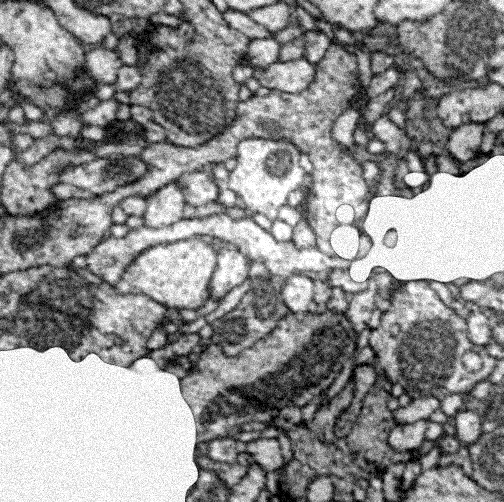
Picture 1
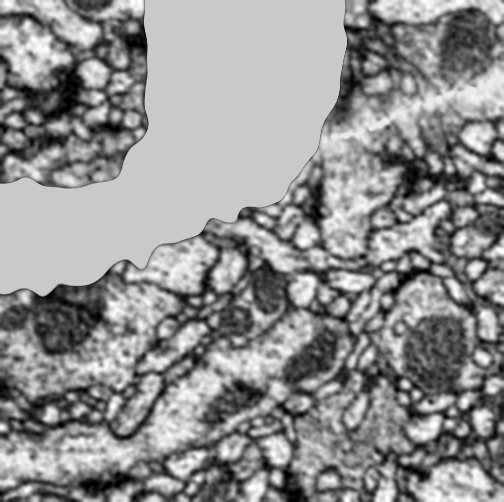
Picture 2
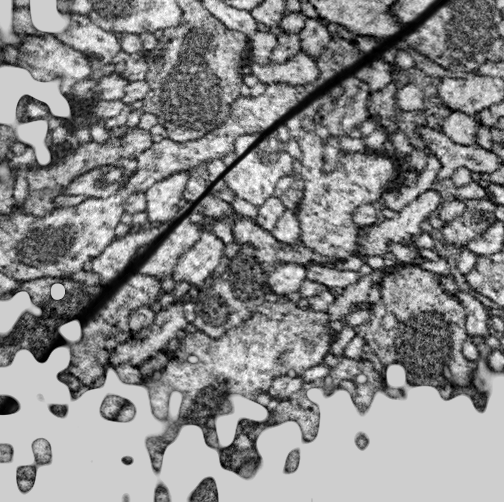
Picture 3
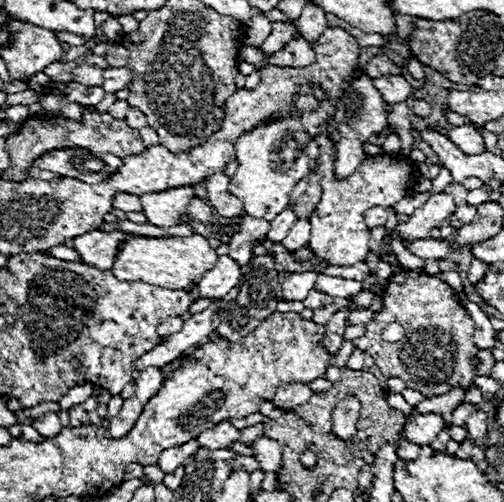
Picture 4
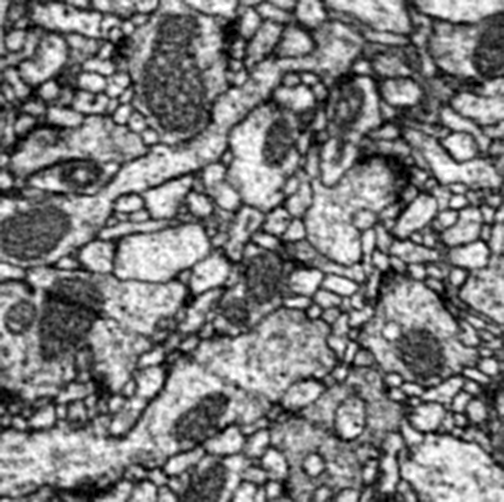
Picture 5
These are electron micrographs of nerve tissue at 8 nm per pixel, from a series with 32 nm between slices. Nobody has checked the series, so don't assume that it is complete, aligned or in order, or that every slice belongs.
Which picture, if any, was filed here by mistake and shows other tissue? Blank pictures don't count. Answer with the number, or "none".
none

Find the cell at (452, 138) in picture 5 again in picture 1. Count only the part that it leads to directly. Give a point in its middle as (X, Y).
(464, 143)

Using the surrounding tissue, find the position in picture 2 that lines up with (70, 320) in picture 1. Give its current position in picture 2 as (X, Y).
(80, 312)

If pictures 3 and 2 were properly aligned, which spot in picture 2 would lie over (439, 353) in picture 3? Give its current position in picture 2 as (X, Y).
(450, 357)

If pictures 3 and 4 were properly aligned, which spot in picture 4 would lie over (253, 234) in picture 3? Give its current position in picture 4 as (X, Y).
(268, 249)

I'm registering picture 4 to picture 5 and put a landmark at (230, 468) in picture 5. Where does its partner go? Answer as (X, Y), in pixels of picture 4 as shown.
(222, 458)

